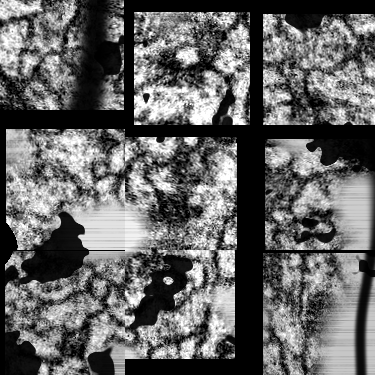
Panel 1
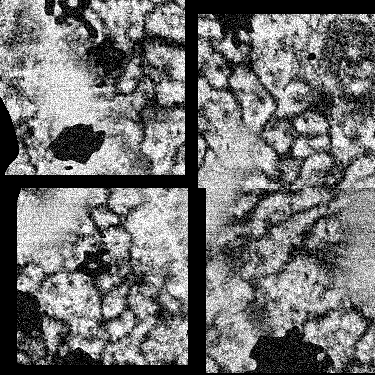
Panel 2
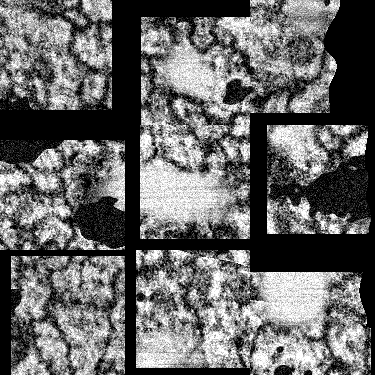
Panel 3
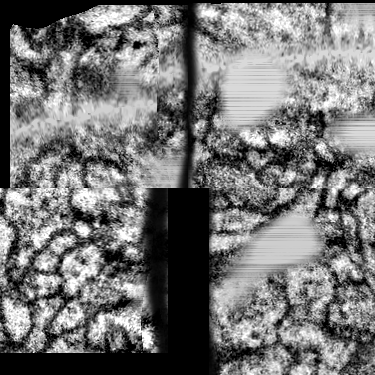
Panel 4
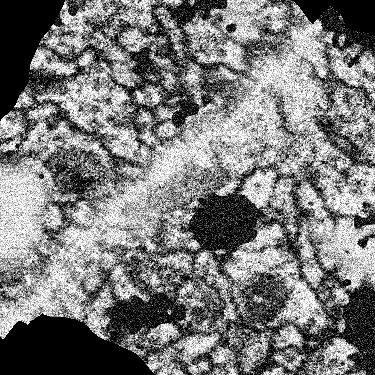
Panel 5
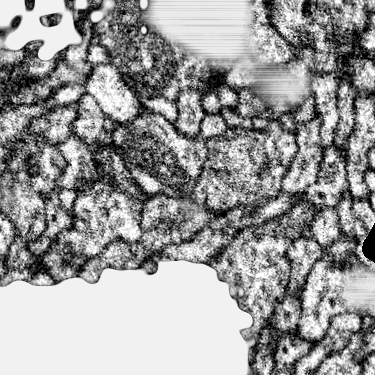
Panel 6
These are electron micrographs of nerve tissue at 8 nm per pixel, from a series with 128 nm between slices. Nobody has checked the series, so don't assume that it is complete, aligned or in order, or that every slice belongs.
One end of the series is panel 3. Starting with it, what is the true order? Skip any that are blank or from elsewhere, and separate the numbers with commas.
3, 1, 2, 4, 6, 5

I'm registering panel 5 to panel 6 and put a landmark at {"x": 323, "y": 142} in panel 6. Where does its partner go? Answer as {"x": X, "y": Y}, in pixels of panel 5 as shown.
{"x": 233, "y": 47}

